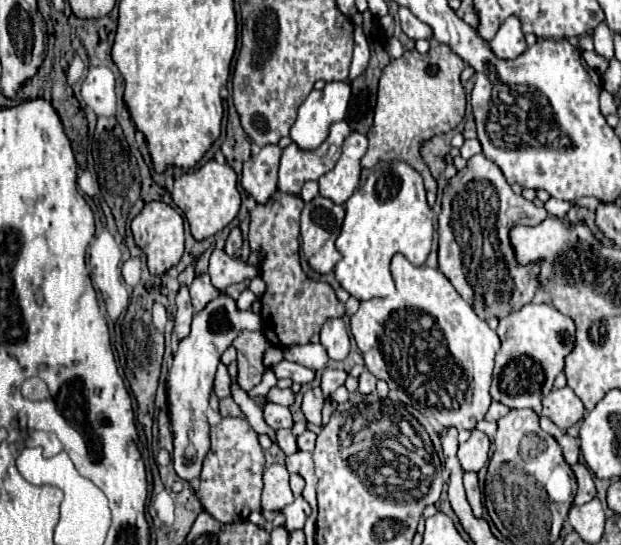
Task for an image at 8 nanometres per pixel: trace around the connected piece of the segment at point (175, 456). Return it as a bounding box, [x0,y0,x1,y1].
[167,294,263,484]

